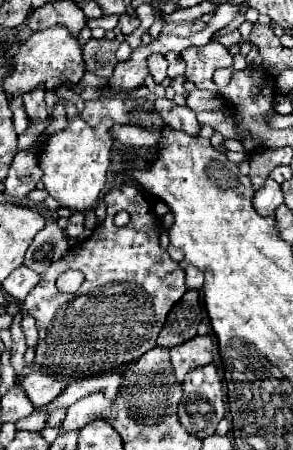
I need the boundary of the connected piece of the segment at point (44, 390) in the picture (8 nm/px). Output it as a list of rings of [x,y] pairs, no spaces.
[[[35,370],[29,372],[27,376],[19,378],[17,384],[35,408],[49,404],[65,388],[65,384],[59,382],[57,378],[51,378],[51,374],[43,374],[43,372],[35,372]]]

